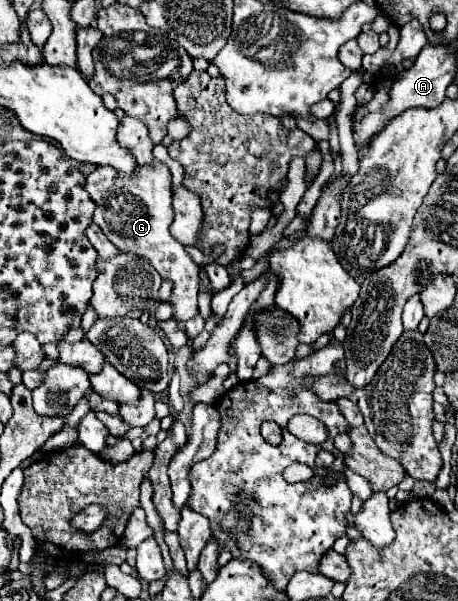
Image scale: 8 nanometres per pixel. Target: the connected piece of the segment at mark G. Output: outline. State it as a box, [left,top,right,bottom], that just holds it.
[86,161,200,321]

